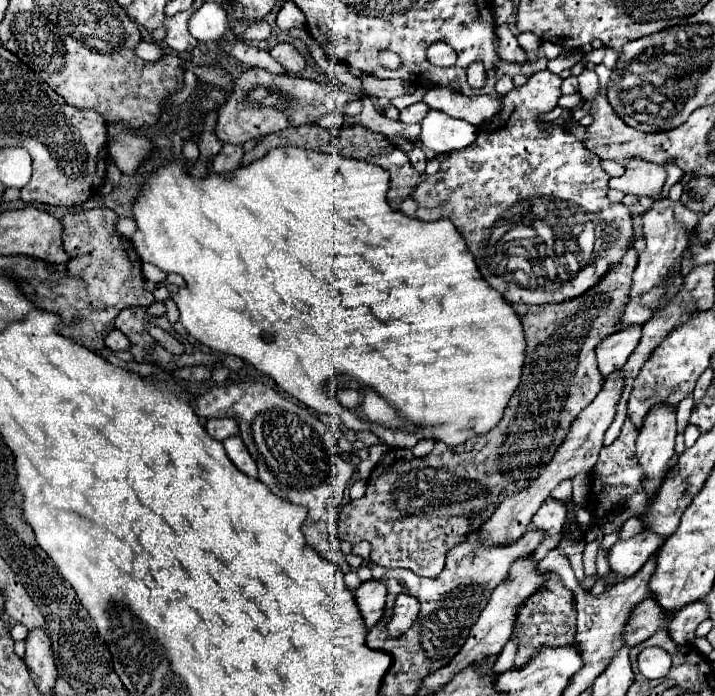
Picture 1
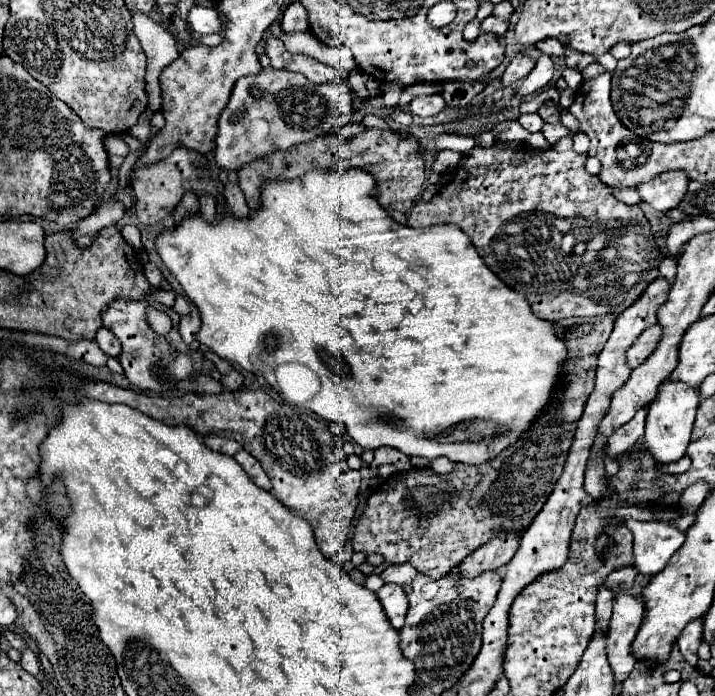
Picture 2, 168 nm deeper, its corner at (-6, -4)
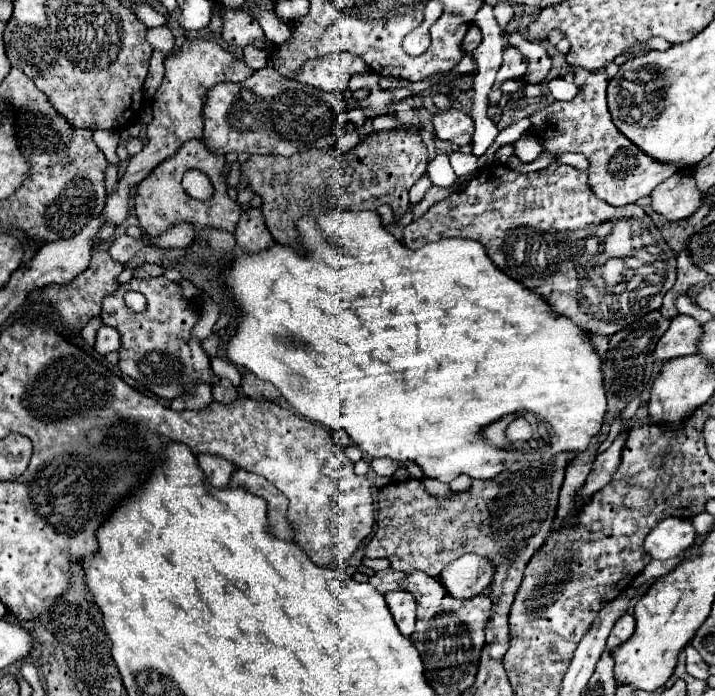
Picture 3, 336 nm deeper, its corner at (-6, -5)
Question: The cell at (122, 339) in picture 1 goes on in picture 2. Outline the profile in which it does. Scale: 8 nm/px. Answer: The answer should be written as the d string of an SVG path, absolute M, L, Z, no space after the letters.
M102 327L98 333L96 333L96 343L100 345L100 349L106 353L106 355L112 355L112 357L118 357L120 355L120 341L118 337L114 337L114 333L110 333L106 327Z

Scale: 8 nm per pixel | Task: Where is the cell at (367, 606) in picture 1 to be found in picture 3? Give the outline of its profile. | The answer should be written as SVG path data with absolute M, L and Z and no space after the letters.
M394 590L384 594L386 604L394 616L394 622L398 630L404 636L410 636L414 632L414 618L416 618L416 600L410 592L404 590Z

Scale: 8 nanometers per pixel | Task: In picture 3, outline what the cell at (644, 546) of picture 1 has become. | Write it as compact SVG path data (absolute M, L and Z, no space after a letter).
M664 518L658 522L644 540L644 550L652 560L668 560L680 556L696 540L690 520Z

